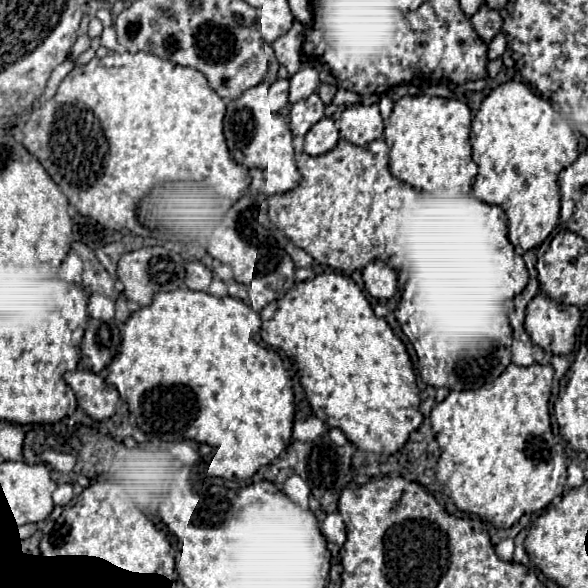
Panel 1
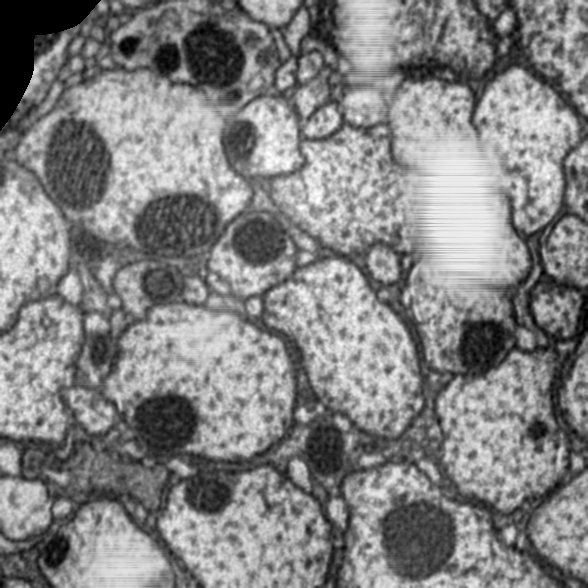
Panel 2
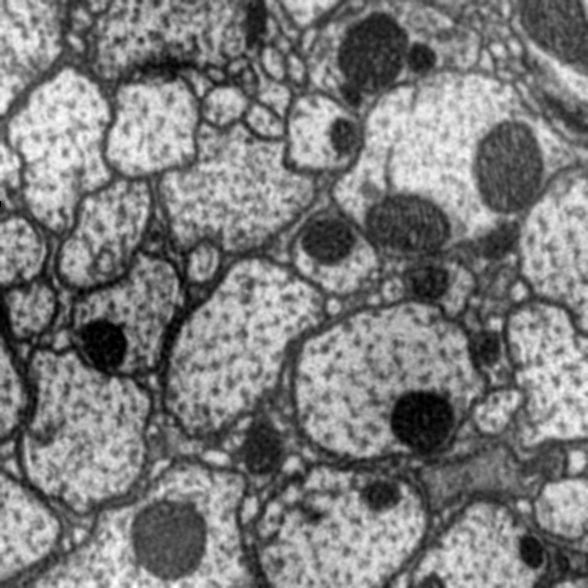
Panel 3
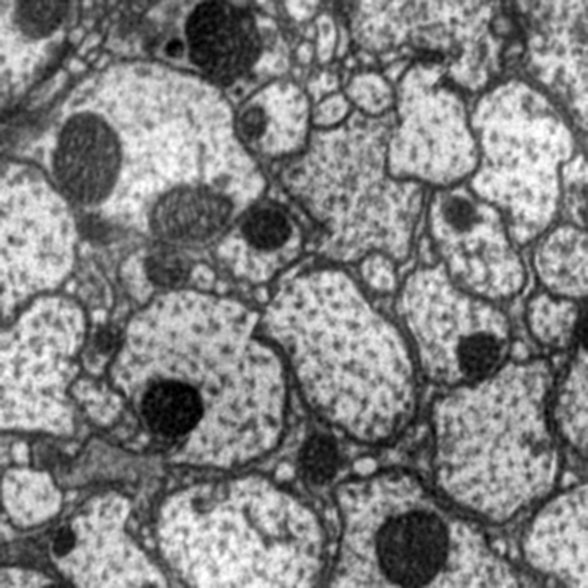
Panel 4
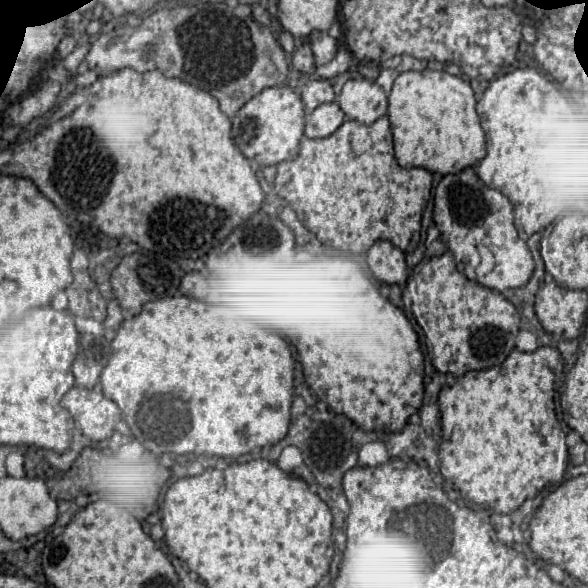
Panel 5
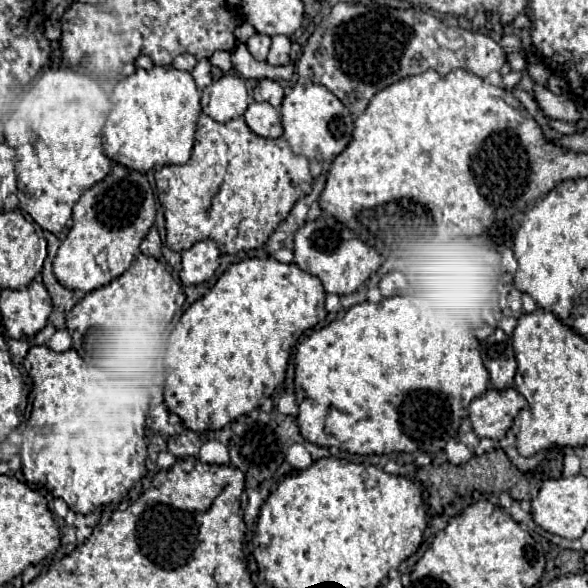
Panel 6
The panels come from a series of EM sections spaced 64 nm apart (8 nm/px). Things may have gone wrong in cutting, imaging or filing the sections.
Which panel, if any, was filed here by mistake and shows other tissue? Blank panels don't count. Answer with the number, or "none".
none

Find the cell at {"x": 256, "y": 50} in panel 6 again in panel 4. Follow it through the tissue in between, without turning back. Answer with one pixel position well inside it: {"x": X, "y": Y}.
{"x": 324, "y": 22}

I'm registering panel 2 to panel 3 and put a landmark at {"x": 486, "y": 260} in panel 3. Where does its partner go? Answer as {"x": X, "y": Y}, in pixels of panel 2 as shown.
{"x": 101, "y": 260}

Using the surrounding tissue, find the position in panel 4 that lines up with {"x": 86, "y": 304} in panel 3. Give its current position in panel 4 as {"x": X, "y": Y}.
{"x": 494, "y": 314}

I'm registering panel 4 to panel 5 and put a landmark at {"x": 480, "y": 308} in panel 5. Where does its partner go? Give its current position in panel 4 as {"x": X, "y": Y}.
{"x": 473, "y": 318}

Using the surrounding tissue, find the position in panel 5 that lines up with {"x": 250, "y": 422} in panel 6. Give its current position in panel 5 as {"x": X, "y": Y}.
{"x": 337, "y": 422}

